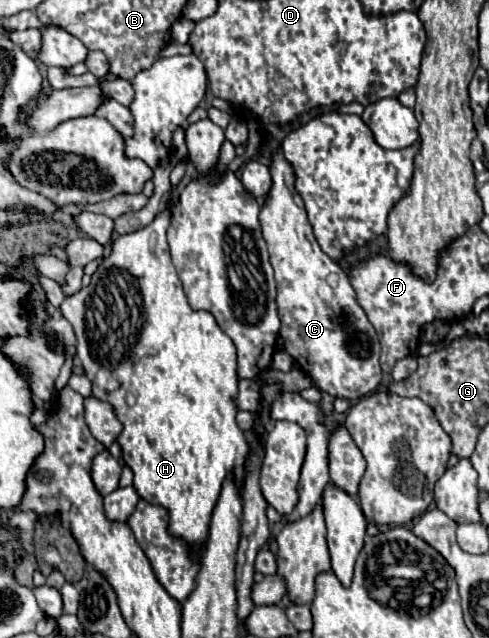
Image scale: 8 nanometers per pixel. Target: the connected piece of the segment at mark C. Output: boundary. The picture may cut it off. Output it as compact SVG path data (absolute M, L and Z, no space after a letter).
M275 148L271 158L273 186L261 208L259 222L275 270L283 348L293 356L297 366L311 376L321 392L335 398L359 400L375 392L381 382L381 344L377 332L357 304L349 276L319 248L311 224L307 222L303 198L295 190L295 172L291 164L283 160L281 148Z

